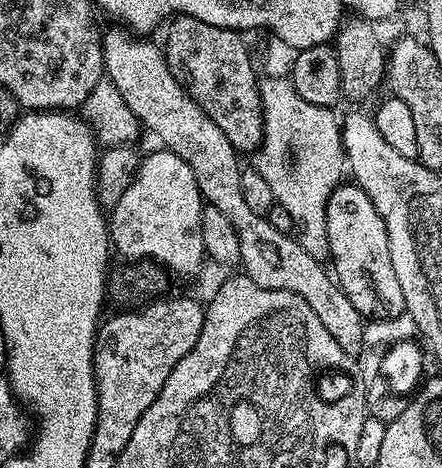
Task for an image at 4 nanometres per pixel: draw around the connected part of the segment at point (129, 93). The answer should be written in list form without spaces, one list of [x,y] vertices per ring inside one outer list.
[[[126,28],[115,29],[119,30],[111,30],[108,34],[106,31],[101,38],[105,78],[116,86],[125,104],[138,119],[140,127],[146,133],[148,130],[149,133],[156,134],[163,141],[160,143],[166,149],[172,150],[177,156],[181,156],[181,160],[185,160],[185,164],[189,164],[190,170],[193,171],[193,180],[197,180],[197,188],[201,192],[204,203],[217,208],[217,212],[223,213],[225,220],[233,224],[233,232],[237,232],[242,273],[262,290],[284,290],[304,298],[309,308],[317,312],[317,320],[321,320],[321,324],[329,328],[329,336],[333,336],[333,340],[341,344],[344,352],[352,356],[358,355],[358,350],[364,349],[365,346],[363,340],[365,319],[361,312],[357,312],[357,308],[353,308],[353,300],[345,296],[338,281],[329,273],[328,267],[322,262],[313,260],[313,256],[309,256],[309,252],[301,248],[298,238],[285,232],[277,232],[277,228],[269,224],[266,216],[253,212],[253,208],[247,207],[241,193],[241,172],[244,167],[239,163],[240,151],[235,150],[233,144],[229,144],[229,136],[225,136],[225,132],[221,132],[221,128],[217,128],[217,124],[213,124],[213,120],[205,116],[205,112],[191,99],[187,89],[171,75],[166,53],[160,47],[158,50],[153,43],[147,42],[151,40],[144,40]]]

